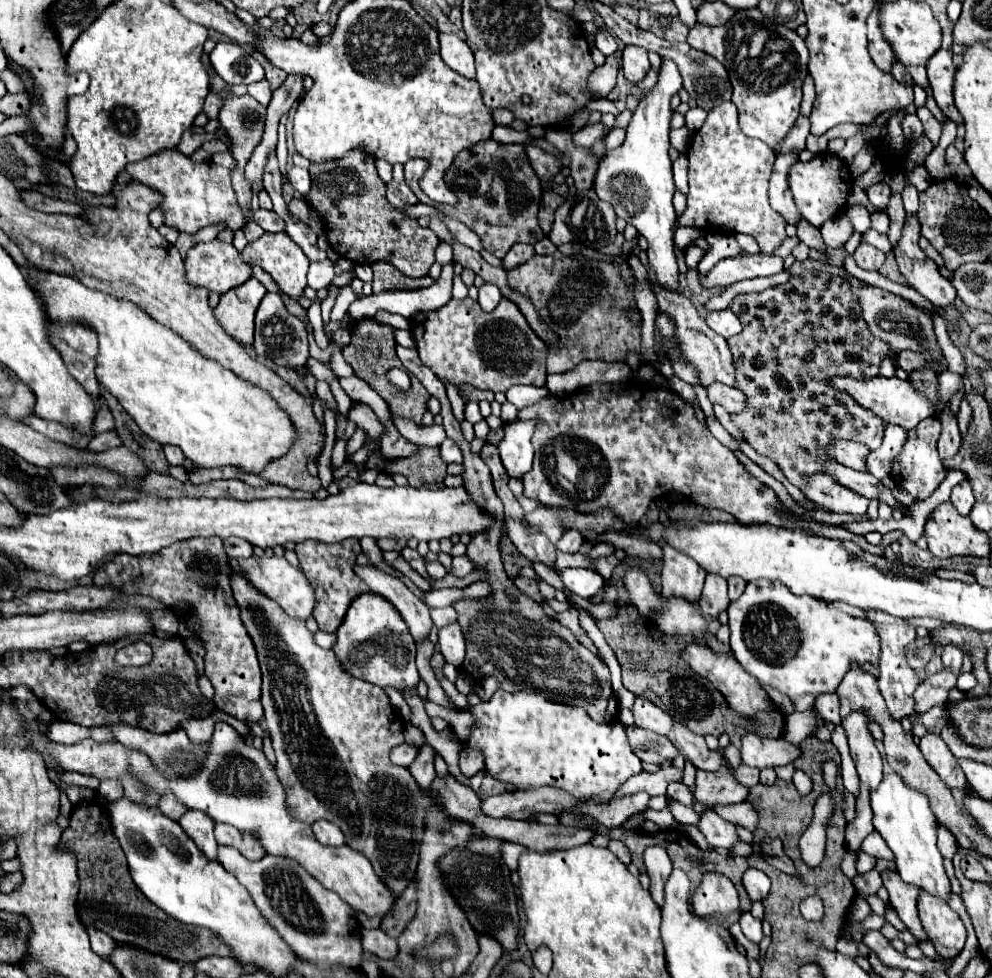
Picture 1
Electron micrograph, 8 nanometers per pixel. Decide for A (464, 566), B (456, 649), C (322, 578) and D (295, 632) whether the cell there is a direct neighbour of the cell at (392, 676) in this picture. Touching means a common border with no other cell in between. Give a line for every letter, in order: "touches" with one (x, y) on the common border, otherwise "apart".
A: apart
B: apart
C: touches (347, 609)
D: touches (352, 674)

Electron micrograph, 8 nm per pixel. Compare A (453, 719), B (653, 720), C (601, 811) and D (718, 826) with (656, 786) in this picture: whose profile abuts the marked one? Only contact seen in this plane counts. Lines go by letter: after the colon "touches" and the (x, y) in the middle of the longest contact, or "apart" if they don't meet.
A: touches (624, 782)
B: apart
C: touches (631, 794)
D: apart

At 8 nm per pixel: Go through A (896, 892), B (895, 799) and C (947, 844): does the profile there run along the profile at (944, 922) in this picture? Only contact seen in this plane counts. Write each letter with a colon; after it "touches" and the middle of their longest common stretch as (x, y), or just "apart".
A: touches (918, 915)
B: touches (933, 894)
C: apart

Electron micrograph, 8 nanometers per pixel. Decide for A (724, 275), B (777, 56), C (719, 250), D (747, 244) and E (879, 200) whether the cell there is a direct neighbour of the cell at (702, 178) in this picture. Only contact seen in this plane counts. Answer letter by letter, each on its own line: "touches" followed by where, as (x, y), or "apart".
A: touches (766, 254)
B: touches (743, 131)
C: touches (723, 232)
D: touches (750, 236)
E: apart

